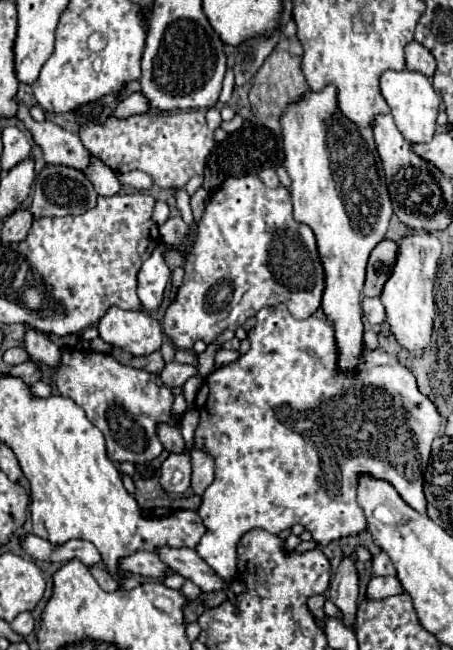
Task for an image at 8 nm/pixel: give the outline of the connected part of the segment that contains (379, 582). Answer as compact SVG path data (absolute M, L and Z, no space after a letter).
M371 577L365 593L367 593L367 599L385 599L385 597L403 593L403 587L397 577Z

